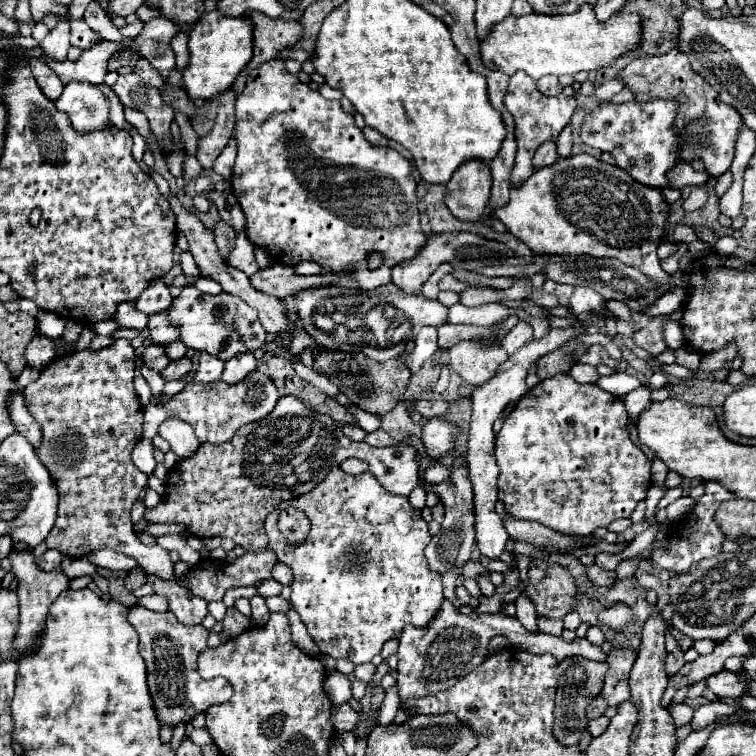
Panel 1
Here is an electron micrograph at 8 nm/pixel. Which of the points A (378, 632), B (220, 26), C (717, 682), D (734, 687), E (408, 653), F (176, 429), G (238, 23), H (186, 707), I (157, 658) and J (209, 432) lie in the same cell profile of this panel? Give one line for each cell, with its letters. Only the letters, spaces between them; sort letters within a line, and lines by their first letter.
A
B G
C D
E
F
H I
J

